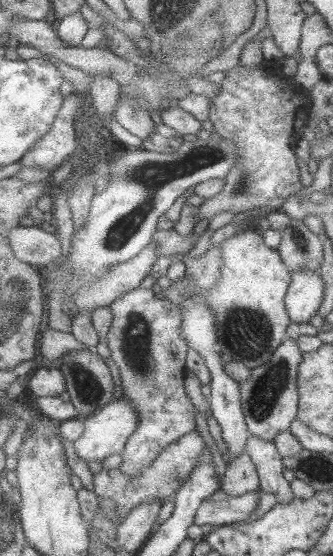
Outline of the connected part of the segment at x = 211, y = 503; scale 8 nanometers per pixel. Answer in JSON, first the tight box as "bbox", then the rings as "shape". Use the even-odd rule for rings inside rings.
{"bbox":[197,489,259,527],"shape":[[[222,489],[211,495],[200,506],[197,515],[197,523],[200,525],[212,525],[215,527],[230,527],[232,523],[244,521],[250,517],[250,513],[258,507],[259,499],[257,491],[236,497],[226,493]]]}

